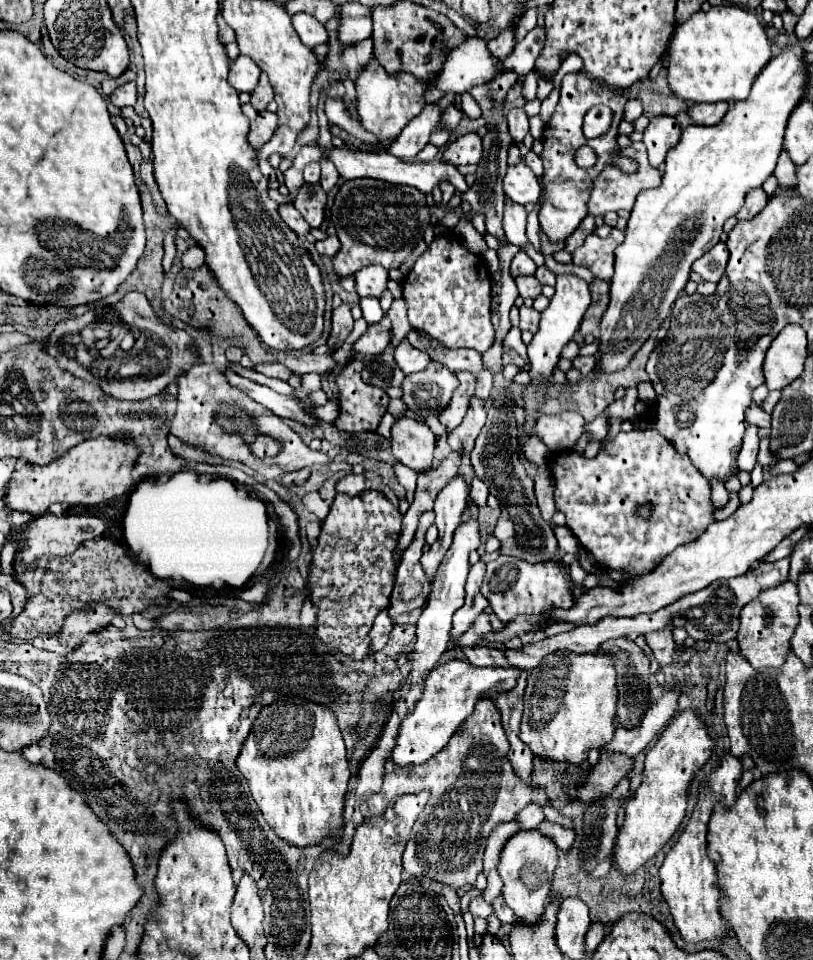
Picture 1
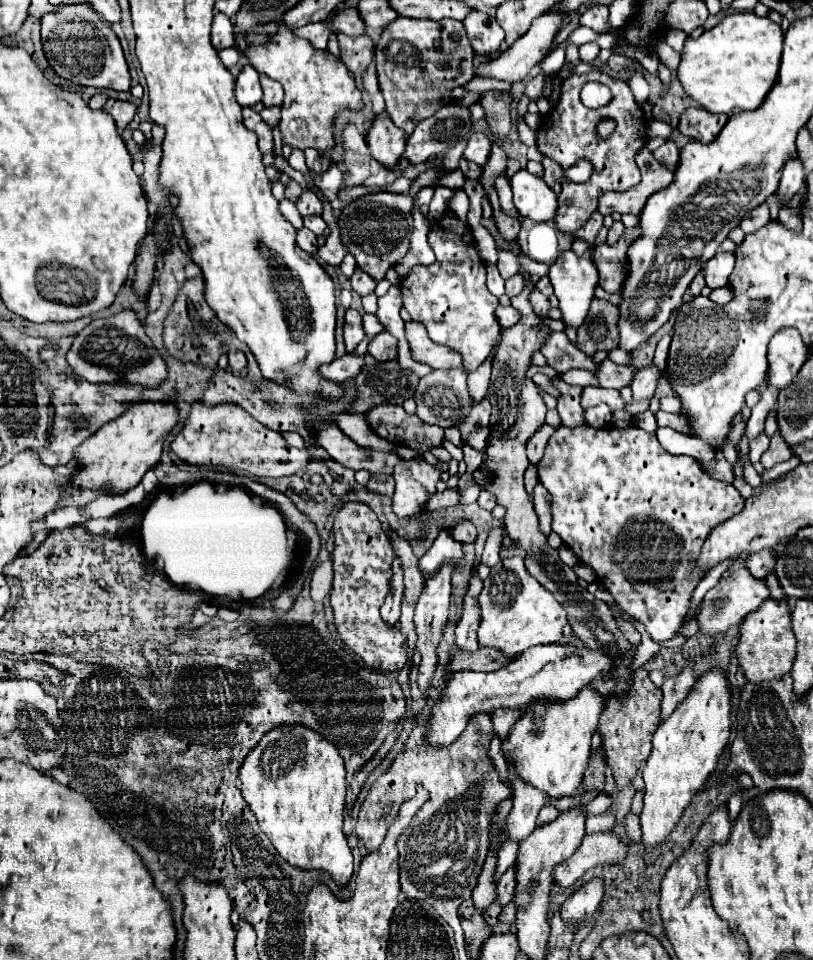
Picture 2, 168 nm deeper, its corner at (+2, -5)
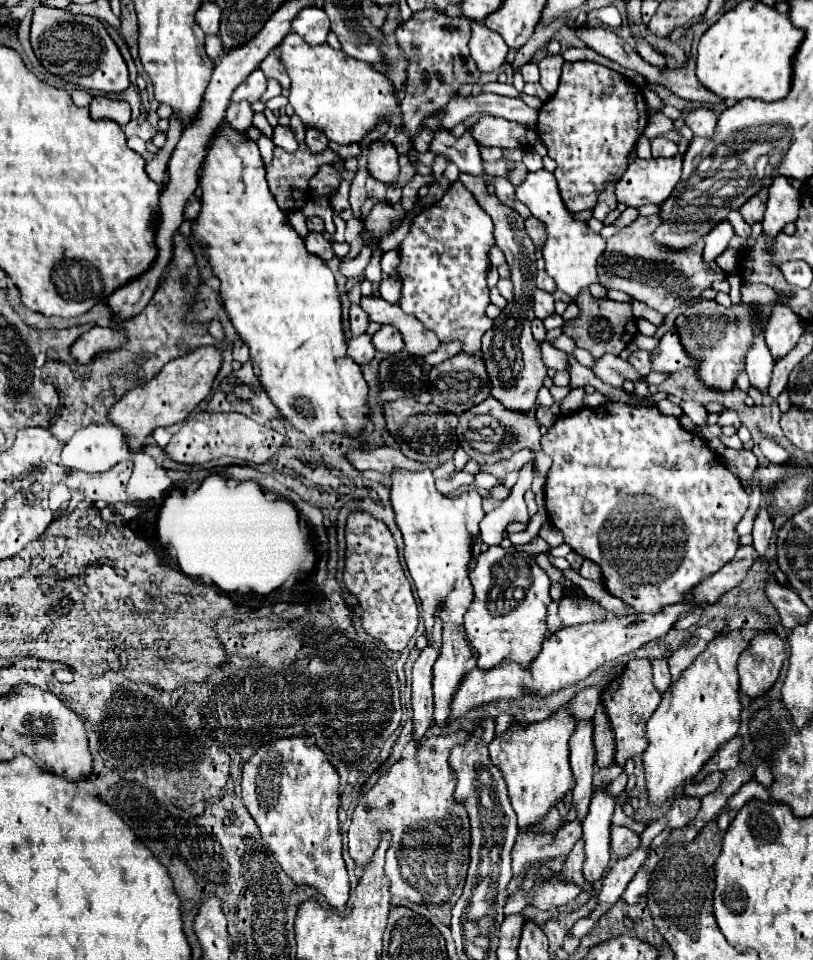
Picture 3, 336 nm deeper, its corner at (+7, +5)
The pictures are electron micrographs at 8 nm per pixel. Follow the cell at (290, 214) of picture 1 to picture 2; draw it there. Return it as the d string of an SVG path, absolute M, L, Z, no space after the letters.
M300 229L300 231L298 231L298 245L300 245L306 253L310 253L310 255L314 255L314 253L318 251L318 239L316 239L316 235L312 235L308 229Z

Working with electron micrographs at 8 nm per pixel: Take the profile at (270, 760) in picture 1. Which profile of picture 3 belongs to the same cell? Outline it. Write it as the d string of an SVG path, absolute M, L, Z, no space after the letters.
M277 737L267 745L261 745L257 753L243 765L243 805L261 829L263 839L281 863L283 871L297 885L317 887L327 901L343 909L349 899L349 877L341 853L341 831L337 821L339 809L339 773L329 763L327 755L317 745L307 745L307 737Z

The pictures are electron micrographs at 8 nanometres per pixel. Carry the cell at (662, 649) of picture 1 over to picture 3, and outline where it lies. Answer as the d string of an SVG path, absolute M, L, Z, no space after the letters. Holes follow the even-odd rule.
M607 401L595 409L585 407L571 415L561 415L549 427L547 435L541 437L541 449L545 455L549 455L553 459L553 465L547 473L547 485L545 485L545 507L547 507L547 515L549 515L551 523L563 533L565 543L571 545L571 549L575 553L595 561L601 567L603 583L609 589L609 593L623 599L625 603L629 603L637 613L657 613L659 609L667 607L667 605L675 605L675 603L683 601L685 595L689 593L689 589L693 589L693 585L697 585L697 581L701 581L701 577L707 577L707 573L721 569L735 555L735 551L739 547L739 537L735 533L735 525L741 521L741 517L745 515L745 511L749 507L749 495L747 495L745 487L741 485L741 481L721 463L719 455L715 455L699 435L695 435L693 431L691 433L685 431L677 417L665 417L659 413L657 407L637 407L637 405ZM583 501L589 501L591 505L595 505L595 511L585 515ZM661 577L665 577L661 583L639 583L639 579L661 579Z

